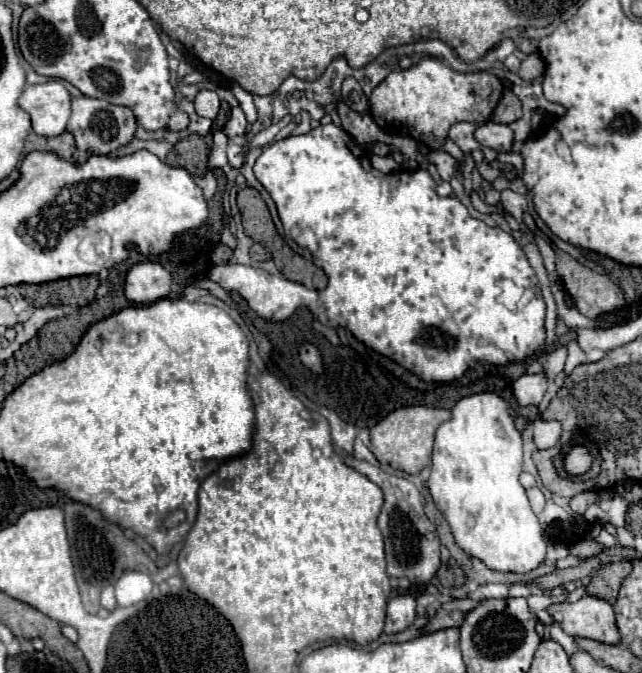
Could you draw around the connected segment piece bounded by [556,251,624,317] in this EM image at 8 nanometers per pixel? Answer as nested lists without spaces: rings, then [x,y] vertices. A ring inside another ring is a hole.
[[[564,251],[556,253],[556,273],[576,309],[586,317],[598,317],[600,313],[608,313],[624,305],[622,289],[612,283],[608,275],[600,275],[580,265]]]

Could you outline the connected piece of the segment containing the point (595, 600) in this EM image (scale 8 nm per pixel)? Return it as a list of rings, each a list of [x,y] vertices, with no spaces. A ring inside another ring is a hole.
[[[586,595],[576,603],[556,603],[548,609],[548,613],[572,637],[584,637],[612,645],[620,643],[614,609],[600,597]]]

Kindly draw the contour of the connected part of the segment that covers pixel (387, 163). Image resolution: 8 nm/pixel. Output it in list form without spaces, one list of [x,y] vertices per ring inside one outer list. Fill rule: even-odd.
[[[390,155],[388,157],[370,157],[370,161],[372,161],[372,167],[382,173],[392,173],[400,169],[400,165]]]

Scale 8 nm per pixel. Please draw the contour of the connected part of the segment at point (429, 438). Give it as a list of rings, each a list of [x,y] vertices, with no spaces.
[[[402,407],[384,417],[378,425],[370,429],[370,451],[376,455],[380,463],[390,465],[396,471],[404,473],[420,473],[432,457],[432,443],[438,425],[450,421],[448,409],[434,409],[434,407]]]

